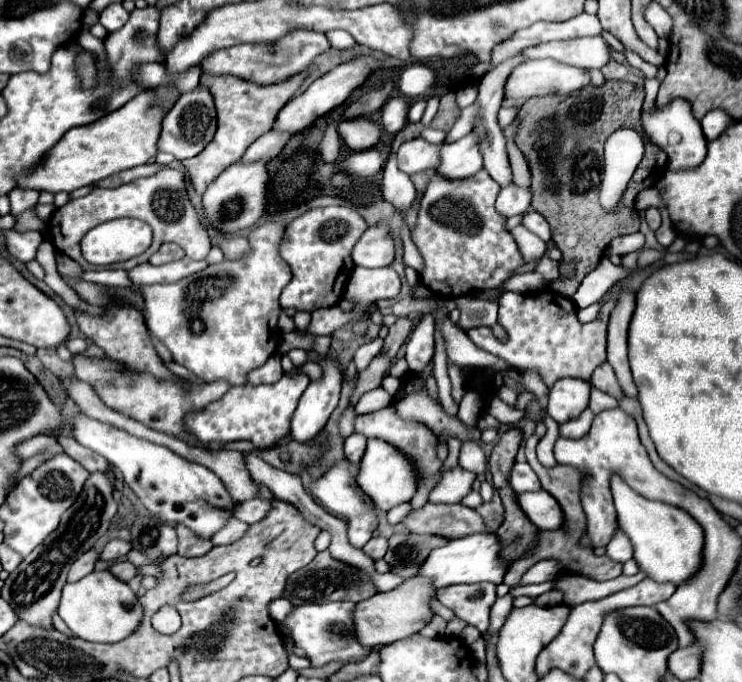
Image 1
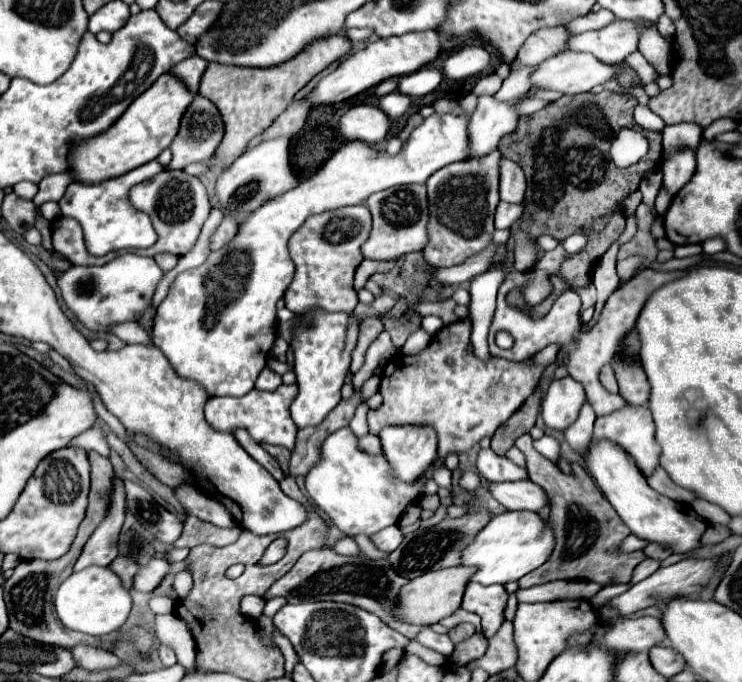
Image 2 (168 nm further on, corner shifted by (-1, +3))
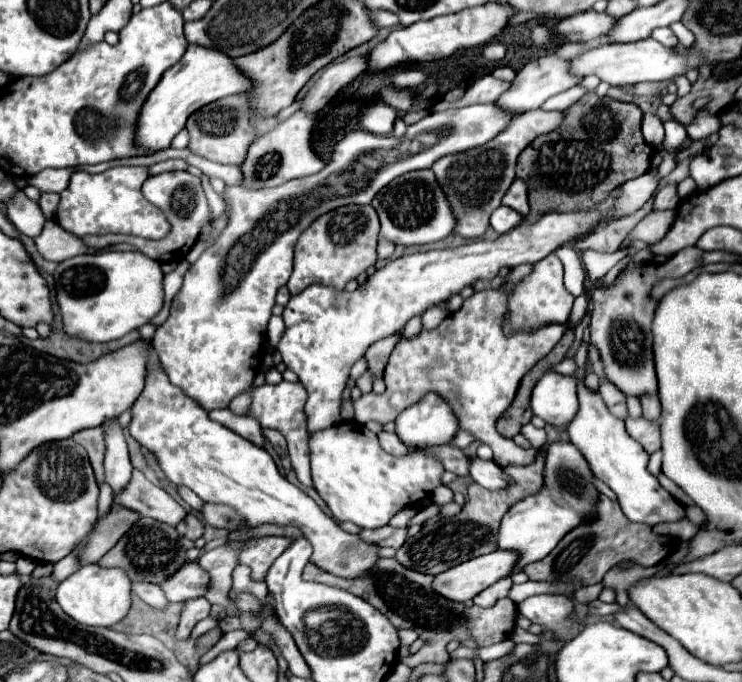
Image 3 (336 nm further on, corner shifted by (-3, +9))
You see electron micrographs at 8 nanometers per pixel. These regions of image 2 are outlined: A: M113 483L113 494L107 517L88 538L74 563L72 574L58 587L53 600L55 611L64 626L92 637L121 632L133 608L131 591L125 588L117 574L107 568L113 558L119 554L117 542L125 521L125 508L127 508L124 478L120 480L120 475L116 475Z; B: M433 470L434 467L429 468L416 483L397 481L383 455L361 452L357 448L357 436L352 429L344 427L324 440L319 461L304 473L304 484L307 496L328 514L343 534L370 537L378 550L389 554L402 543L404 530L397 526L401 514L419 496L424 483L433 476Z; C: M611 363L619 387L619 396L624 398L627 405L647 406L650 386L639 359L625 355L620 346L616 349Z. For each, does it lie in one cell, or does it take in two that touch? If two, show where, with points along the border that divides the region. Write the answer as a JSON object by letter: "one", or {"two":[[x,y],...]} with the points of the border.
{"A":{"two":[[106,567],[87,565],[77,571],[73,571]]},"B":{"two":[[396,525],[388,525],[376,531],[371,537]]},"C":"one"}

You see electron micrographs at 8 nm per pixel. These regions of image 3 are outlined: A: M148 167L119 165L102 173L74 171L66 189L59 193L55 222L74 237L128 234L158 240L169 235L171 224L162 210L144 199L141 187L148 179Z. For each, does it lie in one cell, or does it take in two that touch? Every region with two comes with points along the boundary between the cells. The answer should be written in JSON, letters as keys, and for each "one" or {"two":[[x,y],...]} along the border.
{"A":"one"}

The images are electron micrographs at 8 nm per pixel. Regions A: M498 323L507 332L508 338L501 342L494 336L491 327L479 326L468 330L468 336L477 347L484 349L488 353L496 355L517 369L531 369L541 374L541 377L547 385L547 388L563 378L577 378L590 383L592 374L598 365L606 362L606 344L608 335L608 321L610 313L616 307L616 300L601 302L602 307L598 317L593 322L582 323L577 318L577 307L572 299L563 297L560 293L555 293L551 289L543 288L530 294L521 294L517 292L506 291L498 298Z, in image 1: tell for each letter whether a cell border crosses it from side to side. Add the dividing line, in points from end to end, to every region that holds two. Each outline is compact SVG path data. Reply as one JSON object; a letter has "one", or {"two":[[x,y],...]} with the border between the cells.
{"A":"one"}

